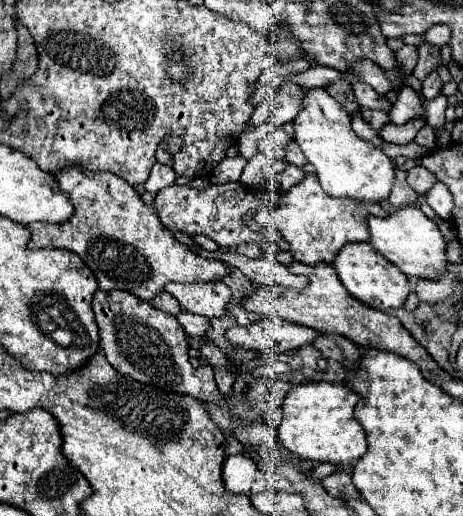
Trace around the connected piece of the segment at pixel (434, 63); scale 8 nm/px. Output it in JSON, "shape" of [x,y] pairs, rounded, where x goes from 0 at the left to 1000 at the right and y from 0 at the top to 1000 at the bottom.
{"shape":[[[911,83],[898,95],[903,95],[903,122],[890,141],[911,157],[929,138],[937,138],[950,126],[950,110],[946,110],[946,91],[937,87]]]}

